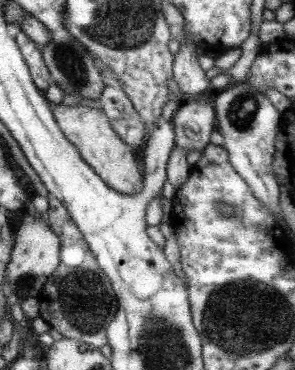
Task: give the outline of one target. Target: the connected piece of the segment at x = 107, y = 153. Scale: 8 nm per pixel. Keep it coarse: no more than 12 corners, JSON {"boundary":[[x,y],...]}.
{"boundary":[[91,104],[52,105],[63,134],[107,186],[137,194],[135,150]]}

